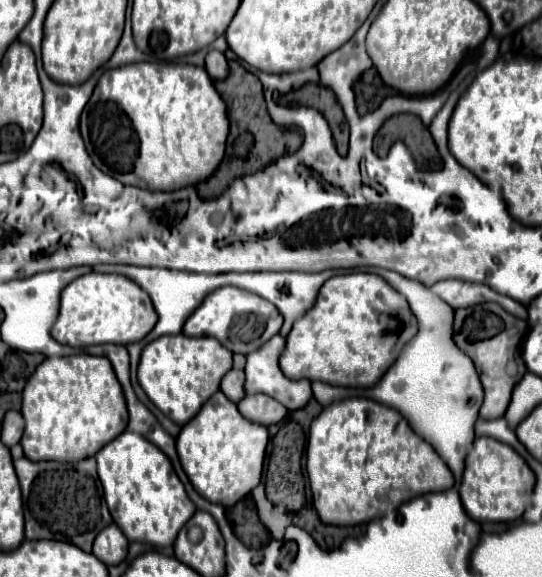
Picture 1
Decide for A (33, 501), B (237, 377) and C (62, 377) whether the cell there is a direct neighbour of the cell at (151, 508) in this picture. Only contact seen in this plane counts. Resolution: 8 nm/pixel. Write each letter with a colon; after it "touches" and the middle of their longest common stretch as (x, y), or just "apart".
A: touches (101, 489)
B: apart
C: touches (109, 441)

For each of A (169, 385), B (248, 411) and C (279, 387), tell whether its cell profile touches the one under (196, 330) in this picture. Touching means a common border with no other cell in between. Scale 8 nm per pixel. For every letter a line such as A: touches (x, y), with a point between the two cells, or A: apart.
A: touches (209, 336)
B: apart
C: touches (262, 344)

